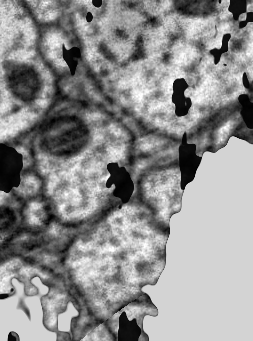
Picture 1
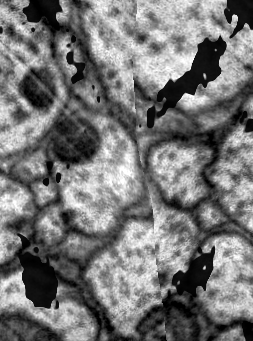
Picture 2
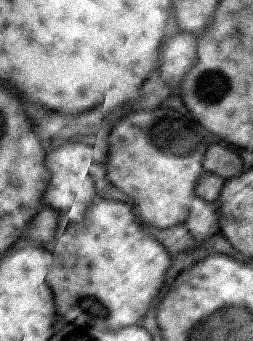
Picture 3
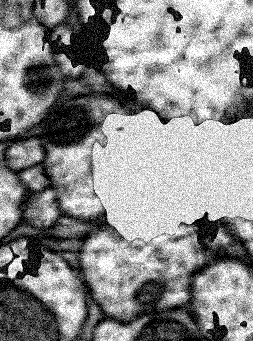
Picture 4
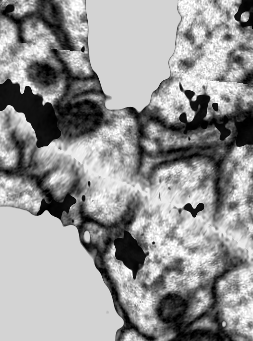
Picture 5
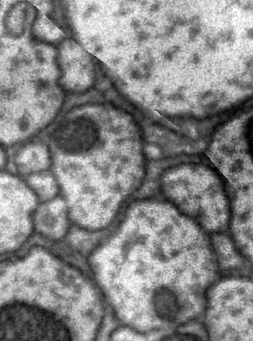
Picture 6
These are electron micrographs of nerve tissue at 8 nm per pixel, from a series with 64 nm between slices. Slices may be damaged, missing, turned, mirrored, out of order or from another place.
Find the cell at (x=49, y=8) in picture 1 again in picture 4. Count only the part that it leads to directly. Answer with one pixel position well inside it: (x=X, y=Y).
(x=50, y=8)

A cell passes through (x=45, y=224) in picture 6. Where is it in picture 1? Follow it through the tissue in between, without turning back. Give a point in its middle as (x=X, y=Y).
(x=36, y=213)

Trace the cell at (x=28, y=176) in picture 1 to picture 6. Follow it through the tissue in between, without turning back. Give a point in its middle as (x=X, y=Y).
(x=43, y=182)

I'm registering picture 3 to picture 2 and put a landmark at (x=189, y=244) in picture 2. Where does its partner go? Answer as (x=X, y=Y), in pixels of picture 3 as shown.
(x=54, y=272)

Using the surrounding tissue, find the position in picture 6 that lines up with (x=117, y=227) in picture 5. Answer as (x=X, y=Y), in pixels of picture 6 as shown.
(x=106, y=229)

